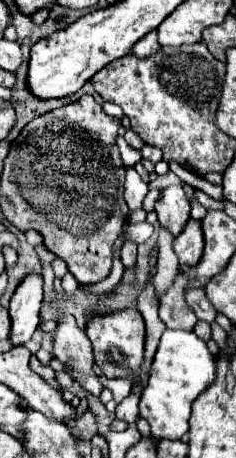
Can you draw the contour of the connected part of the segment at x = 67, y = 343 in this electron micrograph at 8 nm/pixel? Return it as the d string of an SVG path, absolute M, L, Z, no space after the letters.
M63 314L57 320L57 330L55 330L55 350L53 356L73 370L73 380L81 382L81 386L99 396L103 386L97 380L93 372L93 350L89 338L75 326L75 318L69 314Z

